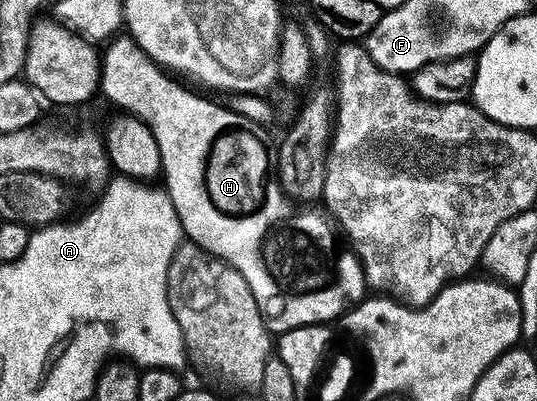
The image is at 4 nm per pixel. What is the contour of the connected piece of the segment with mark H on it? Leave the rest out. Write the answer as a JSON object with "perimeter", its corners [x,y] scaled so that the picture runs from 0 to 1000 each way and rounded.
{"perimeter":[[[229,85],[209,97],[197,112],[197,120],[190,132],[190,247],[196,244],[203,257],[216,259],[222,274],[231,282],[259,292],[277,314],[277,324],[285,324],[285,334],[292,344],[292,362],[298,367],[300,404],[304,406],[302,436],[307,446],[311,444],[307,476],[318,486],[318,501],[330,524],[333,551],[341,566],[343,591],[354,606],[365,608],[367,616],[382,623],[389,636],[402,638],[406,648],[415,648],[426,663],[434,663],[434,673],[441,673],[449,683],[449,693],[456,693],[456,703],[464,703],[464,723],[471,723],[471,743],[479,743],[479,763],[507,830],[525,833],[538,823],[553,823],[561,813],[583,813],[585,808],[622,810],[622,798],[624,805],[637,800],[655,763],[674,758],[678,748],[685,746],[683,686],[676,681],[676,658],[659,626],[635,596],[633,571],[622,546],[600,516],[553,514],[551,501],[544,499],[533,474],[527,471],[527,459],[520,451],[516,389],[508,377],[508,359],[505,369],[503,344],[497,342],[501,339],[499,322],[488,319],[479,304],[471,304],[460,292],[451,292],[449,284],[441,284],[428,264],[413,269],[412,262],[399,259],[397,252],[384,249],[382,242],[369,239],[367,232],[354,229],[352,222],[339,219],[333,209],[324,209],[324,204],[333,204],[320,197],[294,160],[287,160],[263,125],[263,115],[255,115],[255,105],[244,97],[242,87]]]}

